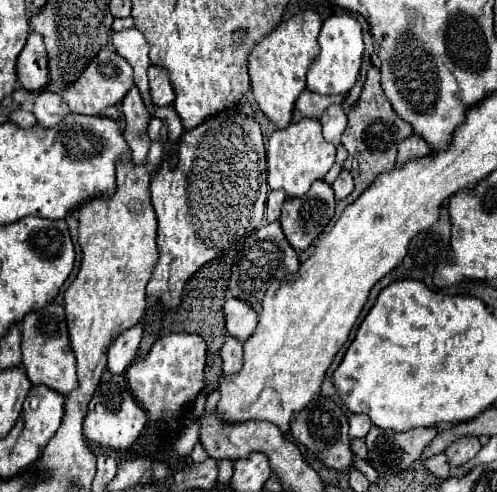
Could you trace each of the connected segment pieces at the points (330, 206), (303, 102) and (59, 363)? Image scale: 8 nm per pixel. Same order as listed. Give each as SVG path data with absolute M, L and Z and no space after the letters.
M314 181L310 191L302 197L288 197L280 215L288 243L296 251L308 249L308 245L326 229L334 217L334 207L336 199L332 187L324 181Z
M304 91L294 105L294 121L302 119L302 117L320 119L322 113L330 105L342 105L344 101L346 101L346 97L342 97L342 95L318 95L312 91Z
M48 303L44 309L28 313L22 319L22 365L32 385L46 385L62 395L68 395L78 387L78 381L64 321L64 307L54 303Z

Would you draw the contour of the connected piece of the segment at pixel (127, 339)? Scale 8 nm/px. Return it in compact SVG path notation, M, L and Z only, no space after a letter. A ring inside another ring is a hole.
M136 325L134 329L128 329L126 333L122 333L108 349L108 371L122 375L130 363L136 357L138 345L142 339L142 327Z

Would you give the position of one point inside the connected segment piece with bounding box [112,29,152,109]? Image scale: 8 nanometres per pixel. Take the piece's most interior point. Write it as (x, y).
(131, 44)

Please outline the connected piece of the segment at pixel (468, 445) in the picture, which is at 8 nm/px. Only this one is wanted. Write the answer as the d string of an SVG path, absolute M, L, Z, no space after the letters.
M460 437L456 439L446 451L444 455L448 457L448 463L450 467L460 467L464 465L466 461L470 461L478 451L480 451L480 441L478 437Z

